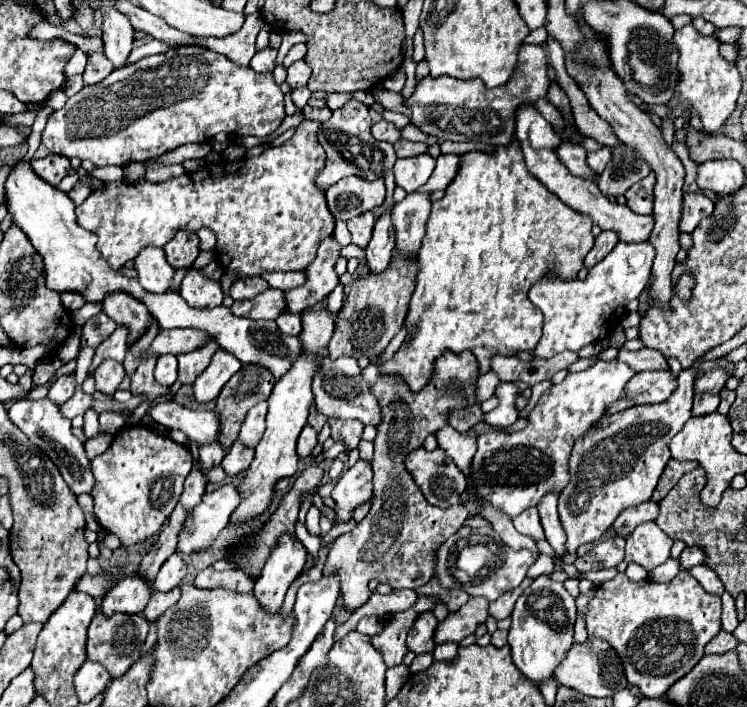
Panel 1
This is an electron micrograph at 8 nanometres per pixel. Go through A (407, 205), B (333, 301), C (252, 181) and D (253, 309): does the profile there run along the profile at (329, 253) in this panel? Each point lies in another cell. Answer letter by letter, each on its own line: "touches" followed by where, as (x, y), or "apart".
A: apart
B: touches (332, 290)
C: touches (316, 252)
D: touches (286, 302)

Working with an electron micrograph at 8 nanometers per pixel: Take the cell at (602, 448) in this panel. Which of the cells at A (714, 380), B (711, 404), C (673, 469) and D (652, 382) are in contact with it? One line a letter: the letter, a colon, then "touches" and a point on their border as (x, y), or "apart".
A: touches (692, 387)
B: touches (692, 405)
C: touches (659, 477)
D: touches (661, 401)

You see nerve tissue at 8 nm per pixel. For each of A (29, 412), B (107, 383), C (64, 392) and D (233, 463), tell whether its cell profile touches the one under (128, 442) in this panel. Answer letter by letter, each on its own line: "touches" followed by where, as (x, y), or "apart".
A: touches (92, 475)
B: apart
C: apart
D: apart

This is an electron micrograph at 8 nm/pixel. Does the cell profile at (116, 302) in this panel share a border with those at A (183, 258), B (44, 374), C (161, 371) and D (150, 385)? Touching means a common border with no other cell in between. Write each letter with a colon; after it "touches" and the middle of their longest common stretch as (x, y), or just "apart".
A: apart
B: apart
C: apart
D: touches (141, 333)

